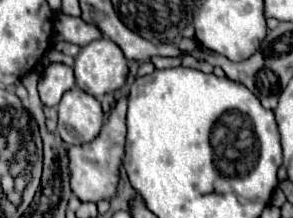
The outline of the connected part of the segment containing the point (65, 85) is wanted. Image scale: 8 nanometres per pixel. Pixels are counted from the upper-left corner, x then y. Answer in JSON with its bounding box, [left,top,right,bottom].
[38,63,74,107]

